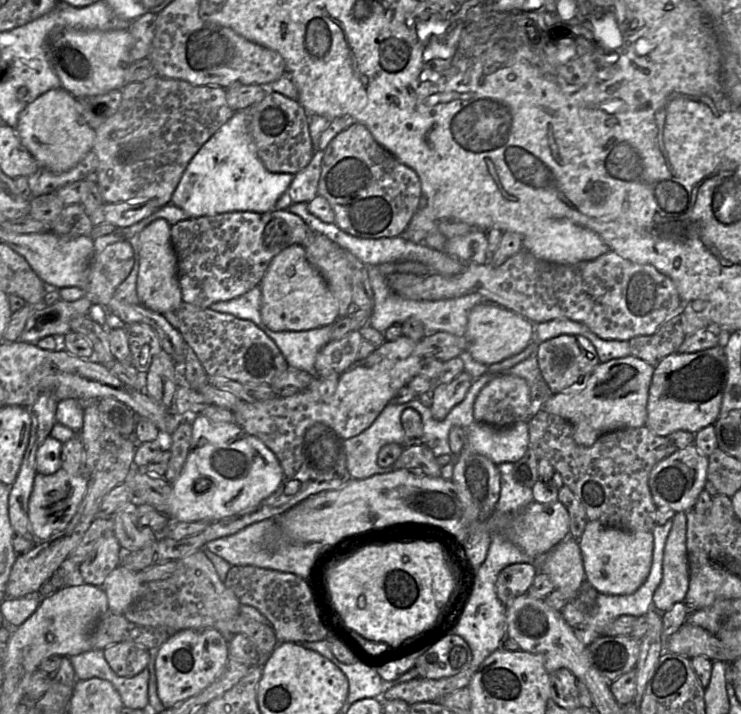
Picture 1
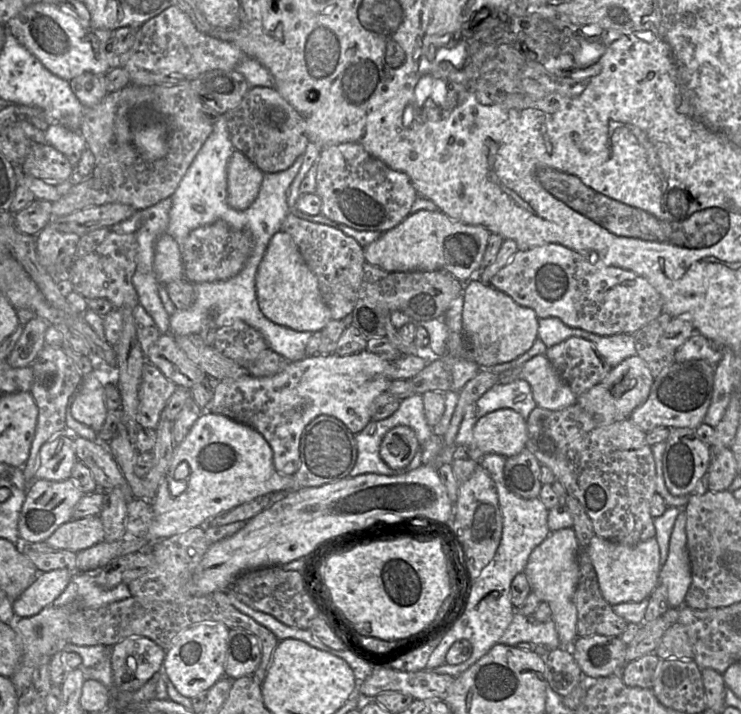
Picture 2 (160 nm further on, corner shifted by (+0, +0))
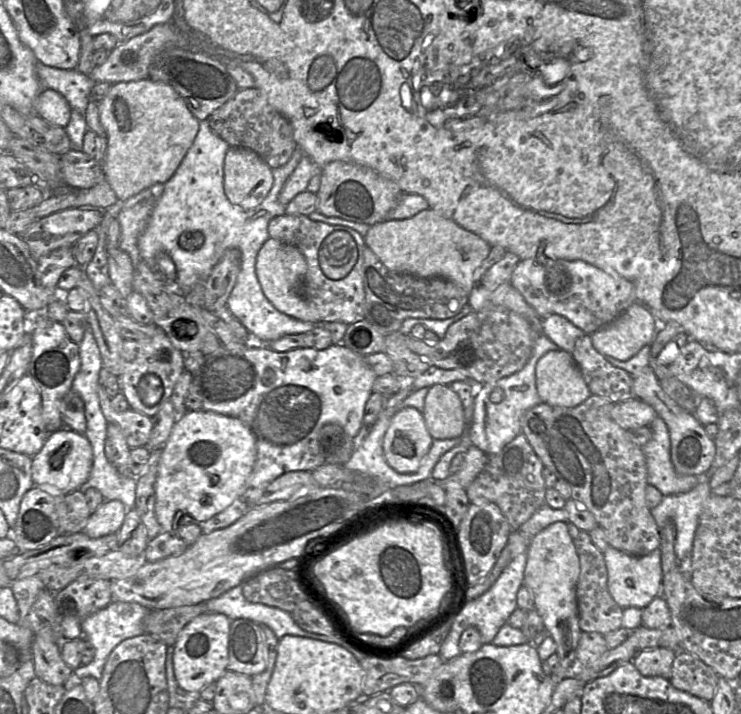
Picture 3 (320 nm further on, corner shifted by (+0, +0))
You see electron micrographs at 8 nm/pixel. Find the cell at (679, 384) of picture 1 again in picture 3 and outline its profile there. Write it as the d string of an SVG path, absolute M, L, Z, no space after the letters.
M634 398L614 403L611 416L618 425L630 431L649 426L658 415L650 405Z

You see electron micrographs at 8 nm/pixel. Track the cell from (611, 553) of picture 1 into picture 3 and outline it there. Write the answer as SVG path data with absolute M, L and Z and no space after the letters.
M609 546L603 554L608 572L608 590L621 608L644 609L661 594L663 572L660 548L645 556L634 556Z

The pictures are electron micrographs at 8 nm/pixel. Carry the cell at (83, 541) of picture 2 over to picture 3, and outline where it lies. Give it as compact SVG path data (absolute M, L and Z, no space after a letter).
M119 500L104 501L89 517L82 532L90 538L117 533L121 528L127 509Z

